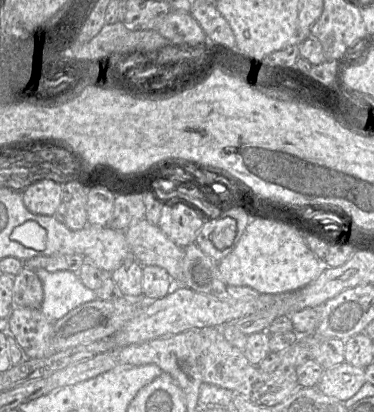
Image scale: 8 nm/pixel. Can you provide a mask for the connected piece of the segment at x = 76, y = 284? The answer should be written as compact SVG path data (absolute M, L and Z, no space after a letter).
M45 269L35 271L44 292L40 309L51 322L62 318L77 306L97 299L96 292L82 283L77 272L49 272Z

